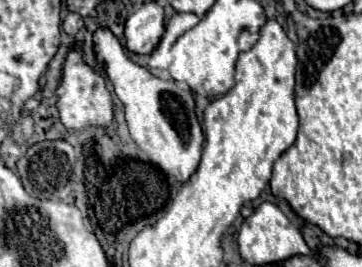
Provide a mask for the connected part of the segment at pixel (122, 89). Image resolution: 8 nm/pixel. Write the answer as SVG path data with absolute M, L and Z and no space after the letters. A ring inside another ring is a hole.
M97 27L93 31L93 51L95 59L105 65L107 79L125 107L125 121L131 139L149 155L155 165L173 175L179 183L185 183L199 167L201 145L205 139L195 115L193 91L173 79L159 79L145 67L131 61L121 41L107 27Z

